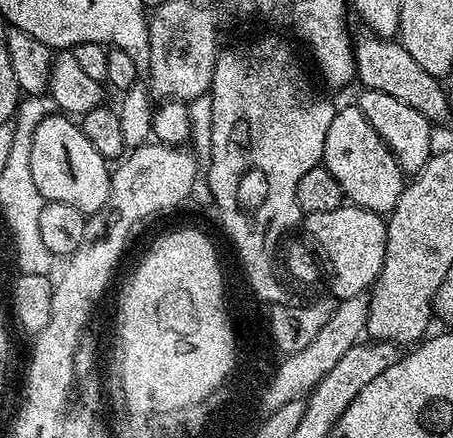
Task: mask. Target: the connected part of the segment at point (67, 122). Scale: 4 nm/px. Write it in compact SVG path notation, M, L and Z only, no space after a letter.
M56 112L50 114L45 120L41 120L41 124L37 124L37 132L33 132L33 144L29 152L29 168L33 168L33 184L37 184L37 192L41 192L41 196L48 202L60 202L61 204L73 204L73 208L77 208L84 216L98 214L107 204L107 197L111 195L111 170L109 169L108 159L101 156L101 152L97 152L97 148L93 148L93 144L89 144L89 136L85 136L82 125L76 124L70 117L64 116L62 113Z

